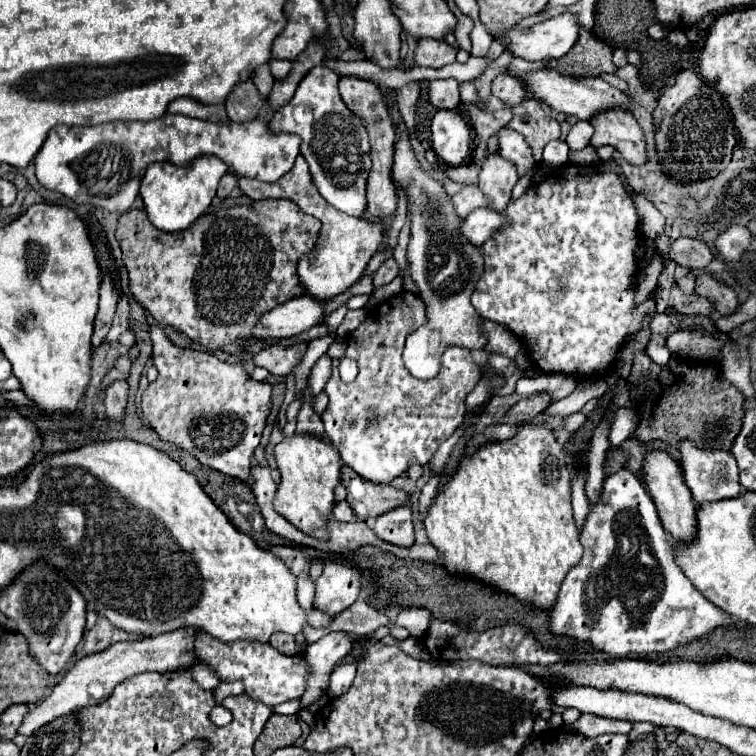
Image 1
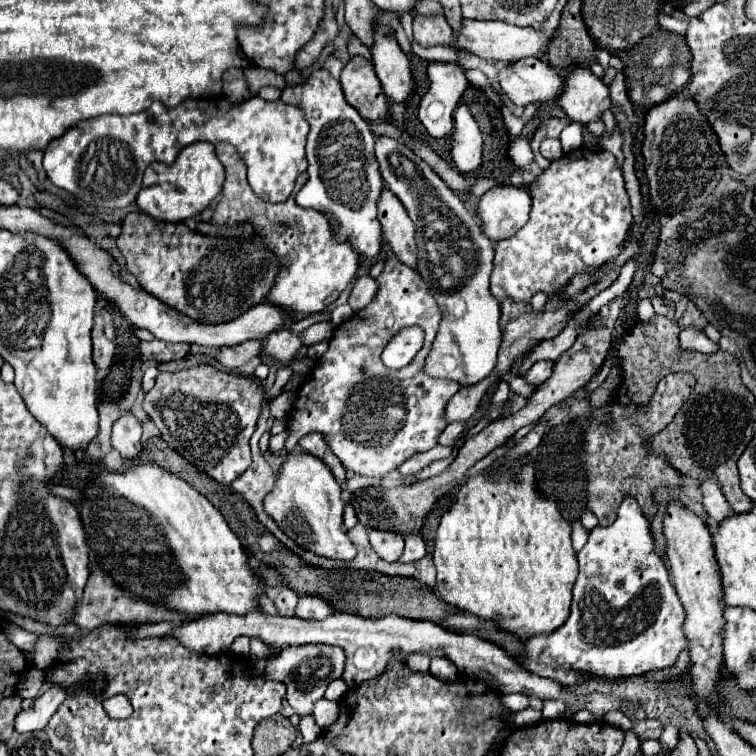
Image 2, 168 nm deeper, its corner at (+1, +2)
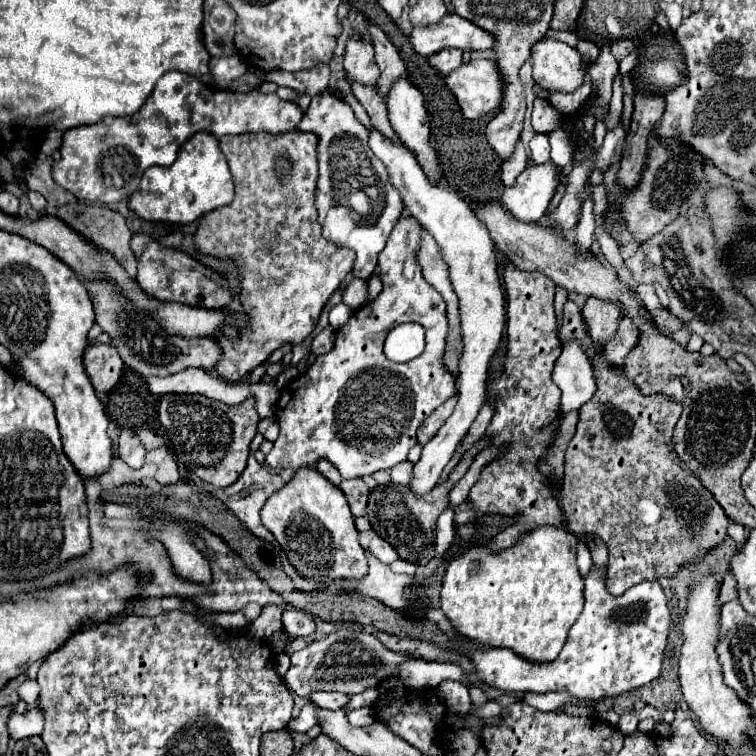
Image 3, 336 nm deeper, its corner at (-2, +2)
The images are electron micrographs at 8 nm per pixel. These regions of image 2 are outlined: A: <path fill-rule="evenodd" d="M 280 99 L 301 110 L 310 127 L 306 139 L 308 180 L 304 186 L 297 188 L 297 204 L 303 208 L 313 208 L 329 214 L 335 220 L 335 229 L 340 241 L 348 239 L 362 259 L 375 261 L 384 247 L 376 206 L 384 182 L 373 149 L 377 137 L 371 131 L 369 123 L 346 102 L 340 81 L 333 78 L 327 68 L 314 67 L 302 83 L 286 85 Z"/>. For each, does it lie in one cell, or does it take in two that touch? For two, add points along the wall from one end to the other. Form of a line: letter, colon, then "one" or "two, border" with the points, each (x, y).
A: one

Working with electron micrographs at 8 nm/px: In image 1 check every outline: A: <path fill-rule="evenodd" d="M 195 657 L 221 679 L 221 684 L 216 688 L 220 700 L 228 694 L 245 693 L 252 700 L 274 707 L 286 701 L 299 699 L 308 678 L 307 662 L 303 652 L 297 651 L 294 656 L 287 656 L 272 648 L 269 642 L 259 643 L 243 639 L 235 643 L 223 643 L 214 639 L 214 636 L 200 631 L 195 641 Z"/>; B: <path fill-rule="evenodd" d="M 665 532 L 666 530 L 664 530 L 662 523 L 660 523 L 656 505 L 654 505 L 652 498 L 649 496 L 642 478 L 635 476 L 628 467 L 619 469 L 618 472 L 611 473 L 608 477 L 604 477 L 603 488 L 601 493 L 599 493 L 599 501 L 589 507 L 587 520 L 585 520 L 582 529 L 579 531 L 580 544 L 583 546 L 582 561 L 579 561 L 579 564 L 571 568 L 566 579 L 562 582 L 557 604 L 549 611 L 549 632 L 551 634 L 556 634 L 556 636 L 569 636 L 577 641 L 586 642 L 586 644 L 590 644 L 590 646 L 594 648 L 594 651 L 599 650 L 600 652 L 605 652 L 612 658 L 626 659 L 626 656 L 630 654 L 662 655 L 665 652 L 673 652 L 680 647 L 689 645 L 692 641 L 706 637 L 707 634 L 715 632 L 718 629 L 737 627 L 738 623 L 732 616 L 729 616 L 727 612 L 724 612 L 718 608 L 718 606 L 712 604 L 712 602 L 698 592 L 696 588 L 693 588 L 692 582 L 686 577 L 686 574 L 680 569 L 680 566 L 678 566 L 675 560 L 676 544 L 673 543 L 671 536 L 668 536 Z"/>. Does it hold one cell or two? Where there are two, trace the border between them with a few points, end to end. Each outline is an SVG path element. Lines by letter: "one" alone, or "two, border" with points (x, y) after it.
A: two, border (221, 683), (238, 680), (245, 692)
B: one

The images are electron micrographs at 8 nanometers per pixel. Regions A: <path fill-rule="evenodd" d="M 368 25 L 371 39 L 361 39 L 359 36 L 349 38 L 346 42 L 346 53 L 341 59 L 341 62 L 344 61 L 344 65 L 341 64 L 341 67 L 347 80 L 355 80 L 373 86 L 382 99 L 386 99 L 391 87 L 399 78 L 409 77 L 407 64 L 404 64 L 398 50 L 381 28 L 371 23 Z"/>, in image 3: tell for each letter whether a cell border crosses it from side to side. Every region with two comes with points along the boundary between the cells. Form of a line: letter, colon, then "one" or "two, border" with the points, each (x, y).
A: two, border (370, 40), (373, 45), (374, 58), (379, 72), (375, 80), (375, 86)

